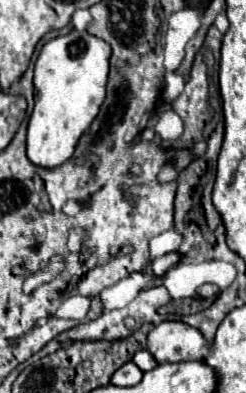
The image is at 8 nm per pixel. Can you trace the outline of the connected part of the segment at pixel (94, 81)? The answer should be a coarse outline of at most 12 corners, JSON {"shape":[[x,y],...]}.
{"shape":[[87,32],[35,62],[27,156],[57,168],[95,120],[111,48]]}

